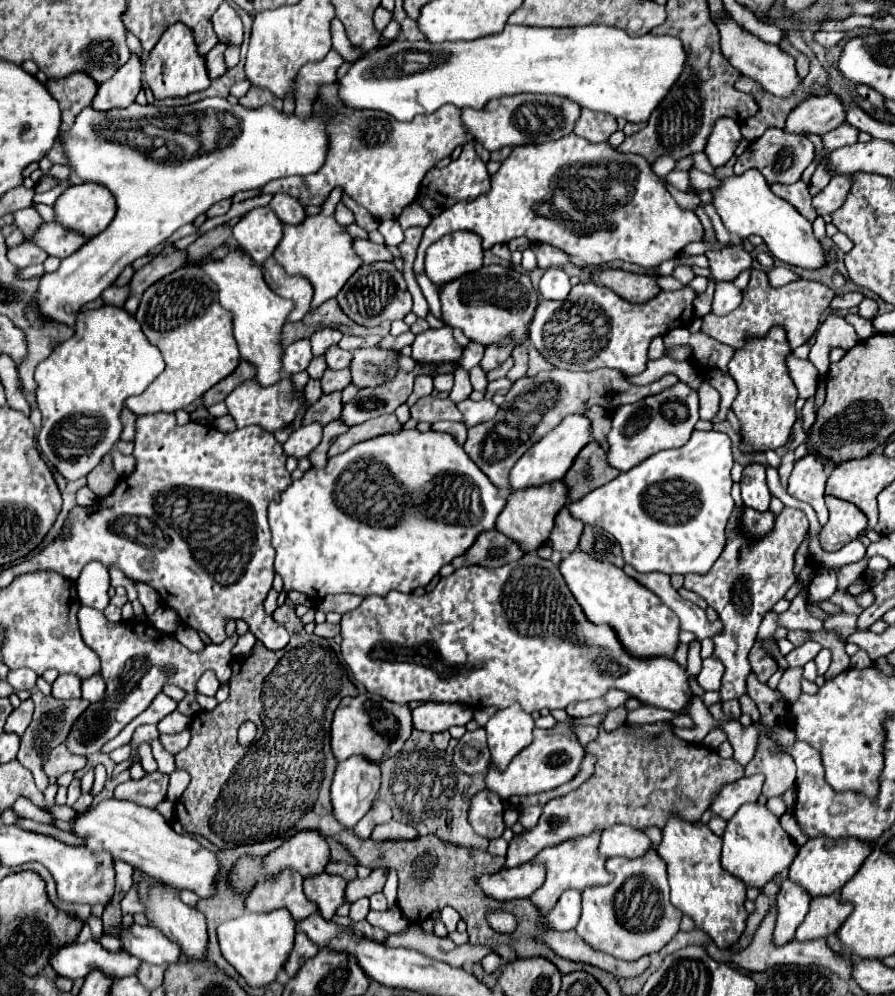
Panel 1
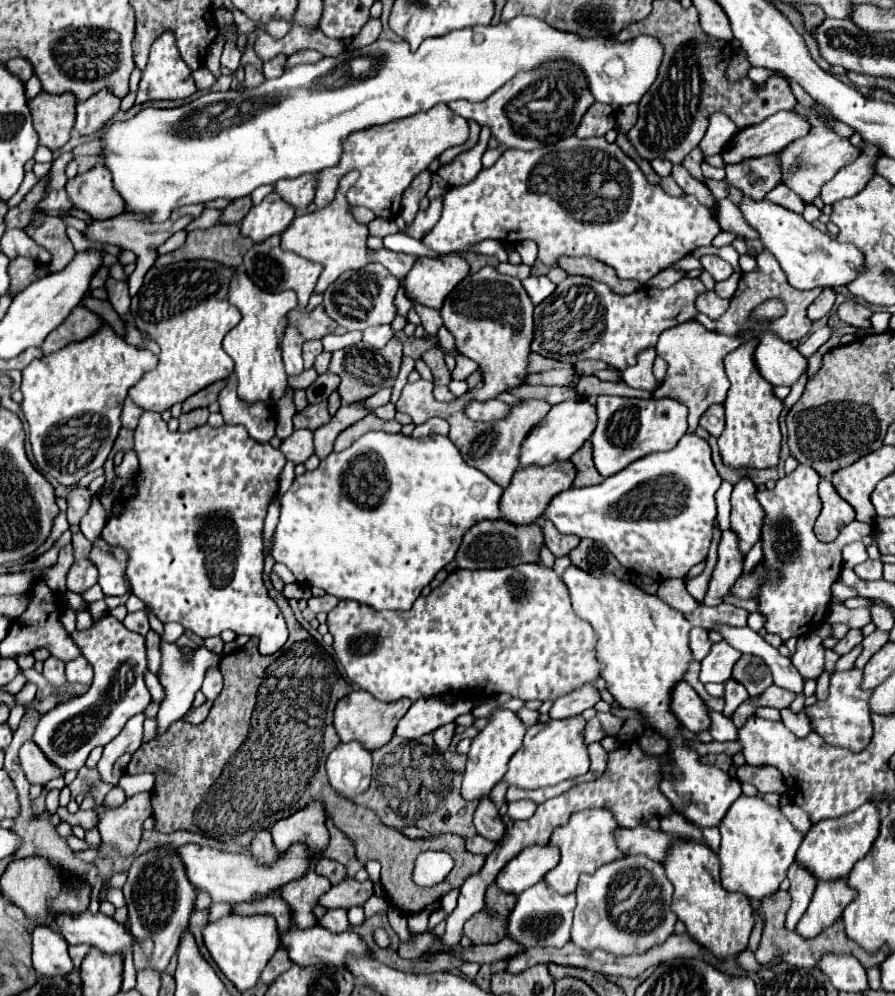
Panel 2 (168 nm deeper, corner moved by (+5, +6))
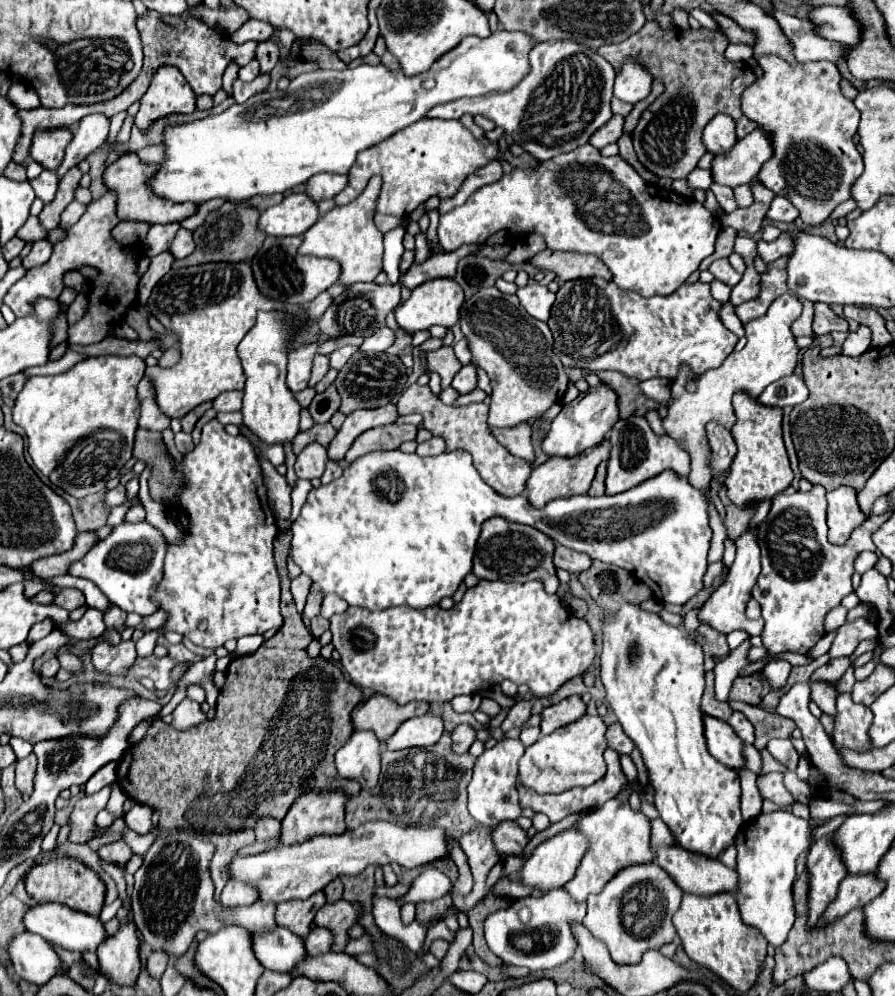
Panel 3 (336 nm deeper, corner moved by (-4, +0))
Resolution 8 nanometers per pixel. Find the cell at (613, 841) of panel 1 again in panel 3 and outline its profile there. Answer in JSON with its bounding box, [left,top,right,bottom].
[654,846,738,896]

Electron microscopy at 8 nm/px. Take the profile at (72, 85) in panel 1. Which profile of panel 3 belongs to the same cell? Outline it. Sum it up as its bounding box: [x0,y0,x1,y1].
[30,128,72,170]

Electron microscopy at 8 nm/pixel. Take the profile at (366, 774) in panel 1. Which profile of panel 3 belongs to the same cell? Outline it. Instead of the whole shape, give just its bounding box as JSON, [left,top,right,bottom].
[336,732,380,790]

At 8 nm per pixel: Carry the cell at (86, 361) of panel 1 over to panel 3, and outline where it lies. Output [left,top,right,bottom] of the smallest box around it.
[12,356,146,498]

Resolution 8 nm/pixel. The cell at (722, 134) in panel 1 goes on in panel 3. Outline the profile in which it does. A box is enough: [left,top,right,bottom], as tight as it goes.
[702,114,738,156]

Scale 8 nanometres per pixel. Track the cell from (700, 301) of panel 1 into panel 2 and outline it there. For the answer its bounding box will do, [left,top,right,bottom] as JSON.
[697,292,729,320]

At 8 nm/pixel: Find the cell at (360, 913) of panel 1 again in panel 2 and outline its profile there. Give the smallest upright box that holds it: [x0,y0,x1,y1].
[317,910,347,934]

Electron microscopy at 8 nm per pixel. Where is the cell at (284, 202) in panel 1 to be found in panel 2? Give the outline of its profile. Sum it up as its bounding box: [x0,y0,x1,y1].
[275,174,317,208]

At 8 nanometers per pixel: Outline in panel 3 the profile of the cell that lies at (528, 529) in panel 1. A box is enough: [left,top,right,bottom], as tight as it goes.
[526,440,610,508]

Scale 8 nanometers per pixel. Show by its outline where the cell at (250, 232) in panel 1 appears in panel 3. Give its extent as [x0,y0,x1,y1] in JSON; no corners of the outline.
[258,192,318,236]

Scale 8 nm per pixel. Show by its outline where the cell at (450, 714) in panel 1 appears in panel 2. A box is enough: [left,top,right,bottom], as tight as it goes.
[395,698,473,740]

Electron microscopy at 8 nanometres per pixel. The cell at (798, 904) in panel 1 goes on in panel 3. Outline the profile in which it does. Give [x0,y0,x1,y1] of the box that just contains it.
[806,836,846,928]

